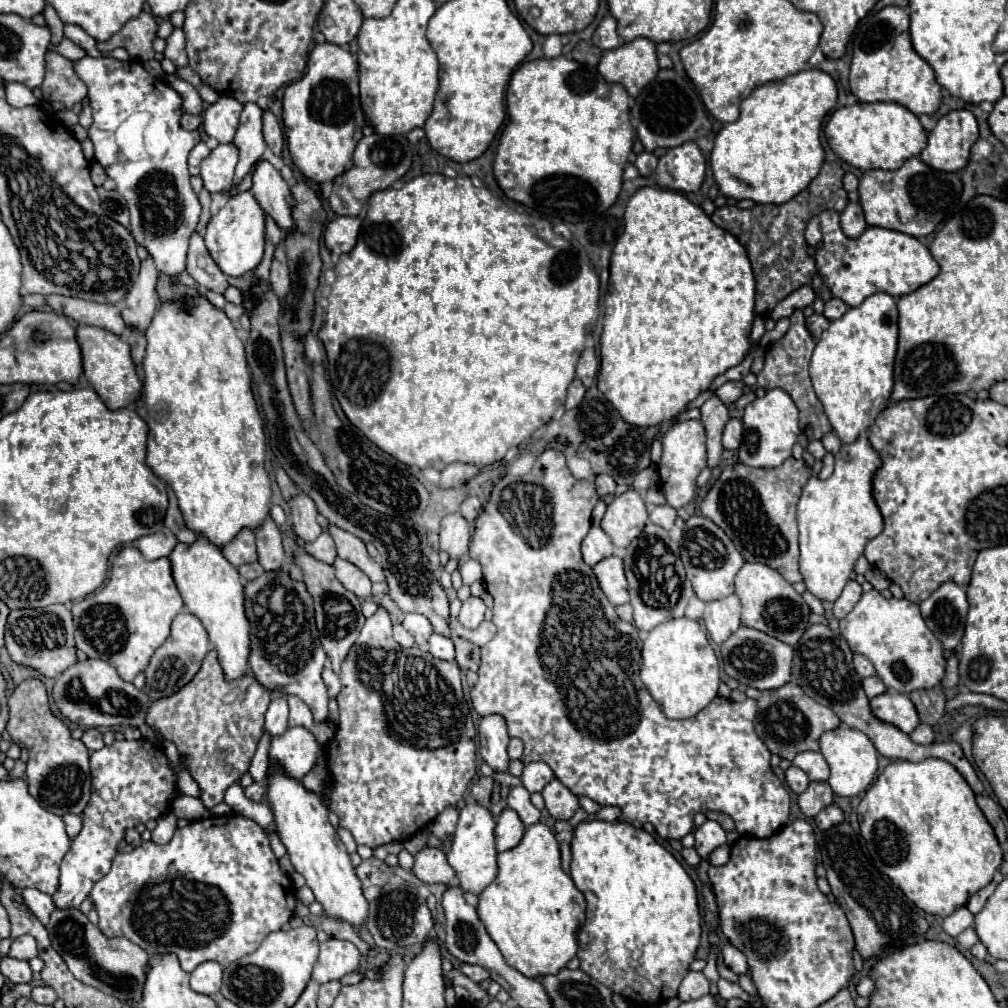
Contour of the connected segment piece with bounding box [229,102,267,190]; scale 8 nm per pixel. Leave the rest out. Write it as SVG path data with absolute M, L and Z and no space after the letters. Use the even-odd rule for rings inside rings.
M253 102L245 104L245 108L241 112L241 124L239 124L235 140L233 140L233 144L239 150L239 162L237 162L235 178L233 178L233 184L229 190L233 190L237 184L241 184L241 180L263 158L267 144L261 134L261 116L263 116L263 110L257 104L253 104Z

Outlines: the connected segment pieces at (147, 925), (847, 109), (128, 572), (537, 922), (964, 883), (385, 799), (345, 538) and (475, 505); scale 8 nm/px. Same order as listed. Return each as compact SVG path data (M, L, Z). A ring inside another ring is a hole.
M241 814L219 816L219 818L203 818L203 820L189 822L185 828L177 828L173 838L163 846L159 846L155 842L143 842L141 846L133 848L131 852L117 852L117 856L111 862L111 870L101 880L97 880L93 890L89 892L89 900L99 914L99 928L105 936L113 938L113 936L121 934L121 936L129 938L133 944L141 946L149 956L159 956L159 954L171 954L173 952L179 958L179 964L185 972L191 972L195 966L199 966L201 962L207 962L207 960L215 960L221 966L229 966L231 962L255 952L267 934L279 930L285 922L289 922L289 918L293 916L295 904L297 904L293 882L289 880L289 876L285 872L281 872L279 862L277 862L275 854L271 852L267 832L257 822L253 822L253 820L249 820Z
M871 102L871 104L853 104L853 106L843 106L837 108L831 118L827 120L825 128L823 128L825 140L829 144L829 148L847 164L861 168L861 170L873 170L873 168L881 168L881 170L899 170L905 160L919 156L921 150L927 144L927 132L923 130L923 126L919 124L919 118L909 112L907 108L899 106L899 104L889 104L889 102Z
M125 546L113 560L111 578L105 588L99 588L93 596L87 596L73 604L73 622L75 622L75 644L85 656L99 658L115 666L117 674L131 682L139 672L143 672L155 654L155 650L169 638L171 620L183 610L183 600L177 592L177 586L171 576L169 560L145 560L135 546Z
M537 822L525 830L525 836L519 842L519 846L499 854L497 862L499 862L497 878L479 894L477 914L481 922L485 924L491 940L497 944L505 962L511 968L519 970L527 978L557 974L577 954L579 948L577 932L585 922L585 908L587 908L583 892L573 884L571 876L561 868L559 842L545 824Z
M925 758L921 762L891 762L875 780L875 784L865 792L865 796L861 798L859 802L859 808L857 808L857 814L859 814L859 824L861 824L861 836L865 838L865 844L869 848L869 852L873 852L873 860L877 860L877 868L881 868L881 872L885 876L891 878L891 882L913 902L917 904L921 910L925 910L927 914L933 914L933 916L949 916L955 908L959 906L965 906L969 896L977 890L981 890L983 886L987 886L991 880L993 880L993 874L995 870L1001 866L1001 858L1003 858L1003 852L1001 852L1001 846L993 834L993 828L991 824L985 820L983 812L979 810L977 802L975 802L975 794L973 790L969 788L969 784L965 784L965 778L945 760L939 760L939 758Z
M379 608L377 614L373 614L371 618L367 618L357 642L353 644L353 648L349 650L349 656L345 658L345 664L341 666L341 692L337 696L337 704L339 704L339 724L341 728L337 730L335 738L329 742L329 746L325 748L327 754L327 764L331 770L331 778L333 778L333 790L329 790L329 806L331 810L339 816L339 822L343 828L347 828L357 844L365 844L369 848L377 848L389 842L405 842L409 840L415 832L419 832L421 828L425 828L437 814L441 814L447 806L457 806L457 802L463 798L469 782L473 780L475 772L477 772L477 762L475 762L475 728L473 728L473 720L469 718L469 708L467 702L463 700L463 690L461 690L461 670L455 662L447 662L447 660L439 660L429 656L427 650L421 648L403 648L393 640L391 634L391 618L389 614Z
M333 524L329 526L329 534L333 536L333 540L337 544L339 558L355 564L359 570L363 570L371 578L371 582L385 582L383 568L367 554L363 540L357 540L357 536L349 536L349 532L345 532Z
M469 496L469 498L463 500L463 504L461 504L461 514L463 514L463 518L465 518L469 524L473 524L473 520L479 516L479 512L481 512L481 502L479 502L477 496Z

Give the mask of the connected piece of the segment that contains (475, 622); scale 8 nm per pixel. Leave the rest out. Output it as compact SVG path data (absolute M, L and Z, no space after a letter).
M467 598L461 606L461 612L457 616L457 620L469 628L469 630L475 630L481 622L483 622L483 614L485 614L485 604L481 598Z

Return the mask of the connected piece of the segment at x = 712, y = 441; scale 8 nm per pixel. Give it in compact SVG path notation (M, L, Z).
M711 396L703 406L701 406L701 422L707 432L707 466L713 470L721 462L723 446L721 446L721 436L723 428L729 422L729 410L717 396Z

